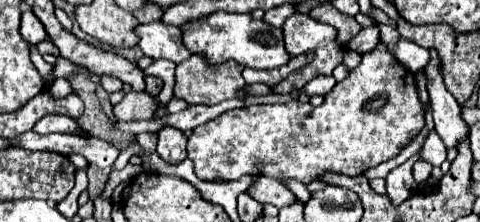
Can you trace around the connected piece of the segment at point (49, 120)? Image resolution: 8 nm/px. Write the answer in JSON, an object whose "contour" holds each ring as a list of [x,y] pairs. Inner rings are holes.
{"contour":[[[45,115],[39,119],[33,127],[35,133],[47,135],[47,133],[75,134],[81,127],[76,120],[65,115]]]}

